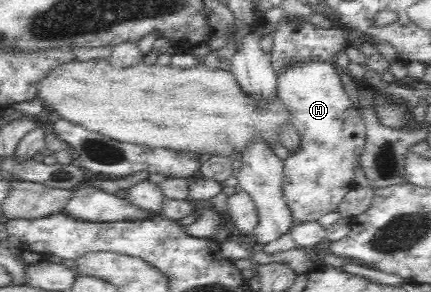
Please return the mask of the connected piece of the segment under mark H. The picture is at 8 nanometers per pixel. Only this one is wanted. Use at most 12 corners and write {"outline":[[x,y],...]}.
{"outline":[[333,61],[276,81],[302,150],[283,160],[297,224],[336,211],[366,126]]}

